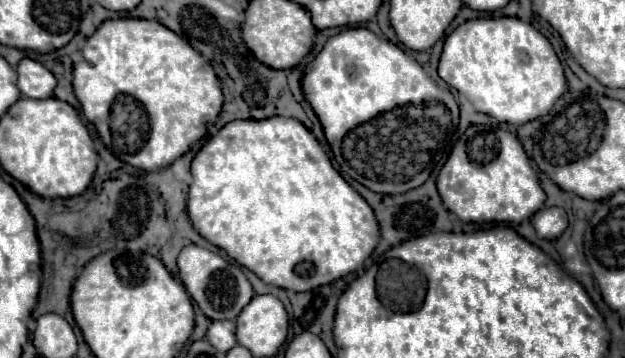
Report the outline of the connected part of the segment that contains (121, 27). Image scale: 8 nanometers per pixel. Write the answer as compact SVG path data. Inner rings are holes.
M119 18L119 20L105 20L95 34L87 40L85 48L83 48L83 62L75 64L73 70L73 88L75 88L75 96L83 106L83 114L85 118L95 124L103 144L123 162L143 170L143 172L153 172L153 170L163 170L169 164L173 164L179 156L183 156L193 142L201 140L207 134L207 126L213 124L221 112L223 106L223 92L221 92L221 82L217 80L217 74L213 72L211 64L195 50L189 46L189 42L185 38L181 38L179 34L171 32L169 28L165 28L163 24L155 22L155 20L139 20L139 18Z

